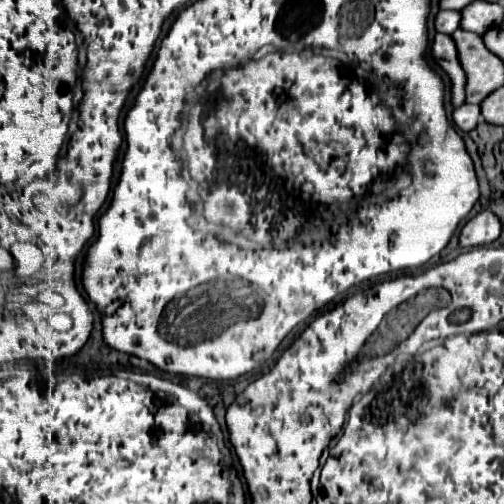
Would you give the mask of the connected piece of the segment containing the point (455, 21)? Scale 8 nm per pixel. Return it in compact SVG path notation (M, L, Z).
M439 10L435 16L435 30L443 34L453 34L459 28L461 14L459 12L449 12L449 10Z

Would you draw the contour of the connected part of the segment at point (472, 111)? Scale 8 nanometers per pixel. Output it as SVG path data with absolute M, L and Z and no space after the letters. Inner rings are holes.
M463 104L453 110L453 122L463 132L473 130L479 124L479 118L481 118L481 110L479 110L479 106L473 106L473 104Z

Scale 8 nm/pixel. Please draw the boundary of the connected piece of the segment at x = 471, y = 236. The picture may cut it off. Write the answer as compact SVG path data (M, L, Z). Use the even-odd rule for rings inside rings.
M483 210L463 226L461 236L459 236L459 246L461 248L485 246L485 244L491 244L493 240L497 240L499 234L501 234L499 218L495 214L491 214L489 210Z

